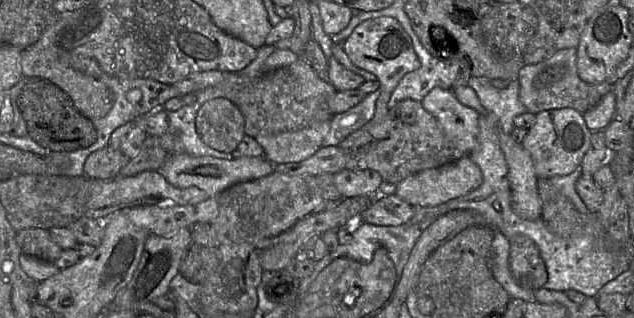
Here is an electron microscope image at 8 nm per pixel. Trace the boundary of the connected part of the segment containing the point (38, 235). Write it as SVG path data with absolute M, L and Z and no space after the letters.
M27 228L16 232L16 242L22 254L55 263L63 249L50 236L49 230Z

